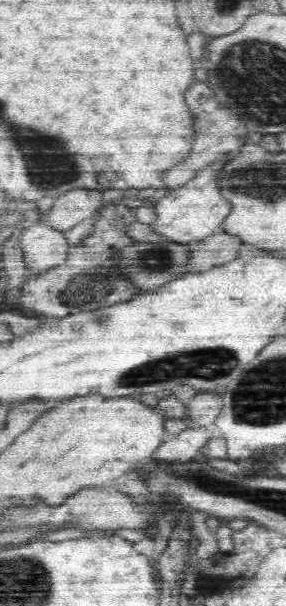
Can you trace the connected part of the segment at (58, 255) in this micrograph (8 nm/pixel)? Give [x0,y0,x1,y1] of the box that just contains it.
[20,221,71,273]

